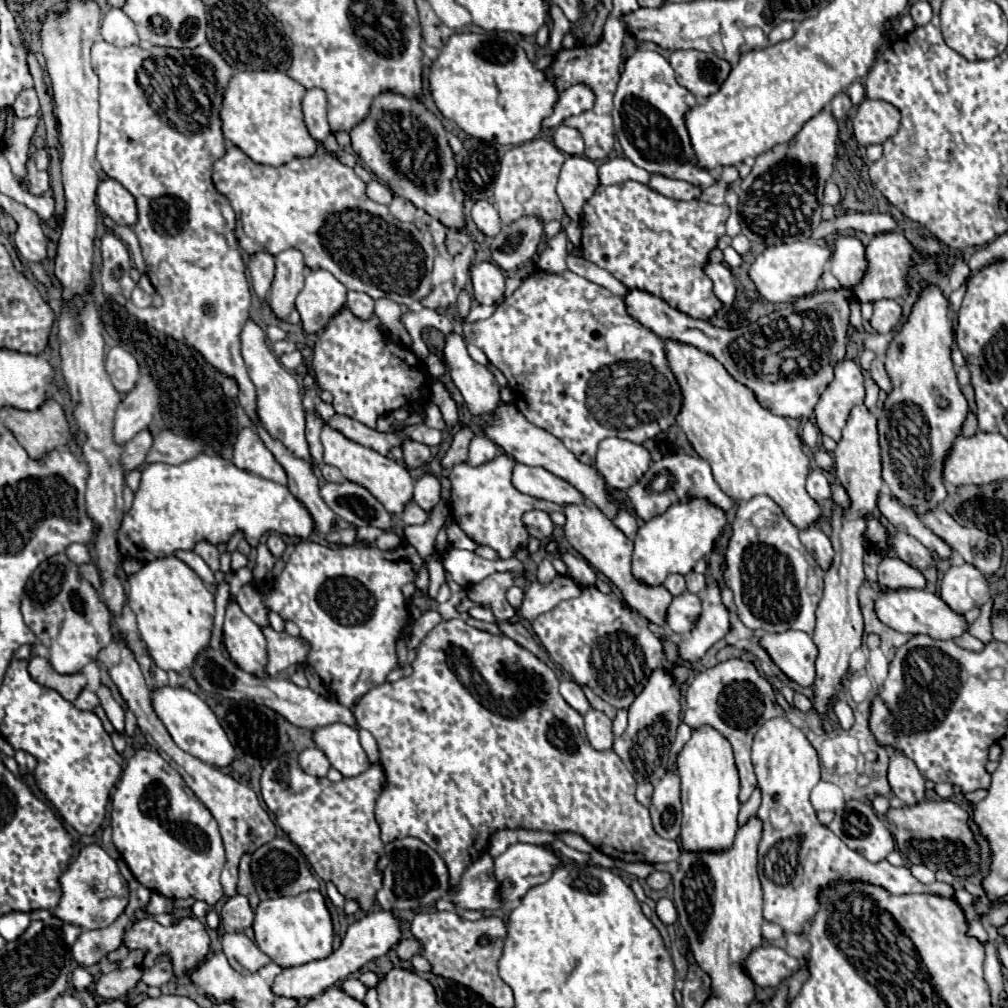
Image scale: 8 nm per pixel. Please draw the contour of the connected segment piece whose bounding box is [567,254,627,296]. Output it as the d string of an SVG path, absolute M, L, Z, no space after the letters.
M567 254L567 268L569 268L571 272L587 278L587 280L593 282L593 284L599 284L599 286L607 288L609 292L613 292L613 294L617 294L617 296L625 296L625 294L627 294L627 288L625 288L617 278L613 278L607 270L603 270L603 268L591 264L591 262L587 262L585 258Z

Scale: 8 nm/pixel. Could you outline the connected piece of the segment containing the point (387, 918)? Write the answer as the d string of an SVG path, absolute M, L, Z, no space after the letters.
M385 910L371 912L347 928L347 934L345 934L341 946L331 956L327 956L323 960L301 964L301 966L293 966L293 968L283 968L281 974L275 978L271 990L275 996L293 998L297 1002L311 1000L311 998L319 996L321 992L325 992L327 988L335 986L339 980L345 980L349 974L363 968L369 960L375 960L375 958L387 954L389 948L397 942L399 942L399 920L391 912L385 912Z

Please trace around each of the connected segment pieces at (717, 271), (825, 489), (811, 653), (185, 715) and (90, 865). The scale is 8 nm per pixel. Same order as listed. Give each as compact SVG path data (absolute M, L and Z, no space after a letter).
M709 262L705 266L705 274L713 280L713 292L723 304L731 304L735 300L735 284L733 274L725 264Z
M811 470L807 476L807 492L813 500L823 502L831 498L831 488L829 488L829 480L825 478L825 474L821 470Z
M787 630L781 634L763 634L761 646L769 652L771 660L797 684L811 686L815 680L817 646L809 634Z
M163 686L163 688L153 690L151 706L153 706L155 714L165 724L167 732L171 734L171 738L175 740L175 744L181 750L193 754L195 758L199 758L199 760L203 760L207 764L219 766L219 768L231 764L231 760L235 756L235 750L233 750L225 730L221 728L219 720L211 712L211 708L197 694L193 694L191 690L187 690L183 686L177 686L177 688Z
M97 844L81 848L79 856L59 876L59 884L61 884L61 900L51 914L61 922L79 926L83 930L97 930L113 924L119 918L119 914L123 914L129 902L127 882L121 876L117 862Z

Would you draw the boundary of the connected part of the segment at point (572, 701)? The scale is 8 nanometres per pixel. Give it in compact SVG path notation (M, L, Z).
M565 676L565 678L561 680L561 694L563 694L563 698L567 700L567 704L573 706L579 714L585 714L585 712L591 708L591 706L589 706L589 700L587 700L585 694L583 694L583 688L581 688L579 684L575 684L573 678L569 678L569 676Z

